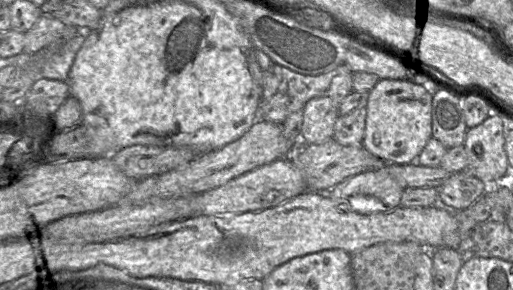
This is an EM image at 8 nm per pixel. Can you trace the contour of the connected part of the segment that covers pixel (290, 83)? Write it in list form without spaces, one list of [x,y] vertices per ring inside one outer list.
[[[274,64],[263,74],[263,92],[259,104],[259,119],[274,123],[283,123],[293,112],[304,108],[305,104],[314,97],[326,96],[335,103],[340,102],[353,91],[353,72],[346,65],[319,75],[303,75],[279,64]]]

